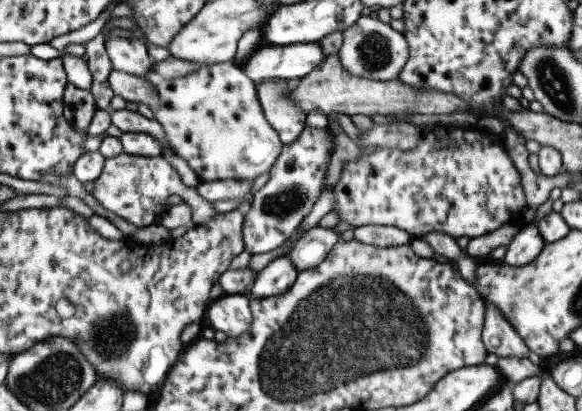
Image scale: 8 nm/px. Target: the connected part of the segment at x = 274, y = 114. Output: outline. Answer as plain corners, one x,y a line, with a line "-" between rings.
269,79
257,83
257,100
263,117
277,132
282,145
293,143
306,125
305,113
287,99
287,92
295,83
291,79

